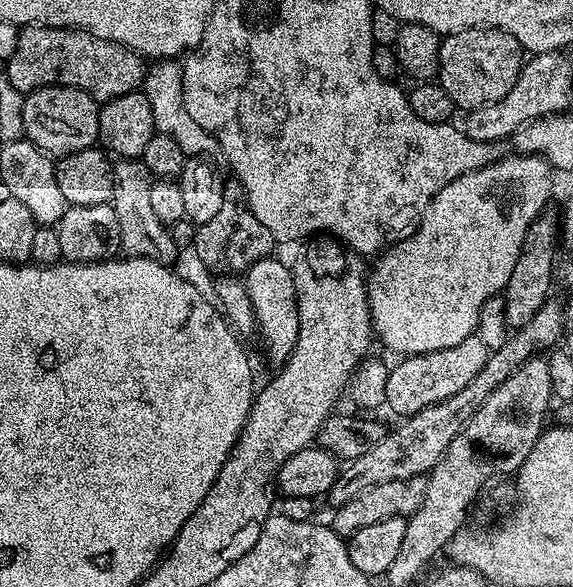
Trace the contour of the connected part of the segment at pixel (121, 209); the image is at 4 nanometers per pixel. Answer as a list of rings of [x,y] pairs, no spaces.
[[[123,158],[114,165],[115,169],[115,199],[113,207],[117,214],[119,229],[123,235],[122,251],[127,256],[150,256],[168,266],[174,265],[175,256],[180,250],[173,242],[168,225],[162,224],[156,212],[151,209],[151,190],[156,177],[139,158]]]

